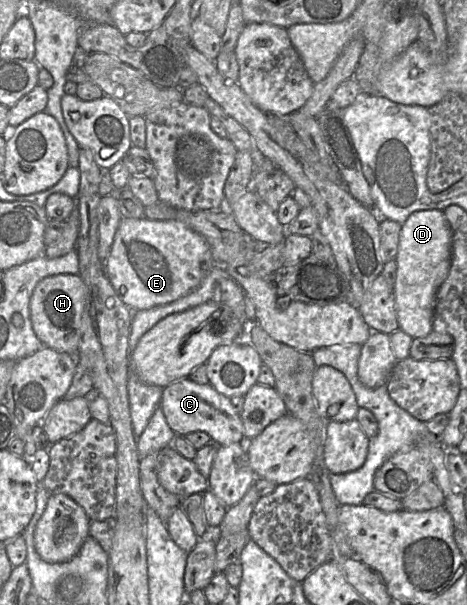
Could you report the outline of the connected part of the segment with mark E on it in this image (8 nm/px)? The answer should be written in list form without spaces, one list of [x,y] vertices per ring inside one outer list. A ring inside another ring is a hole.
[[[122,217],[106,260],[106,274],[124,304],[133,311],[141,311],[187,295],[214,266],[207,241],[185,224]]]

